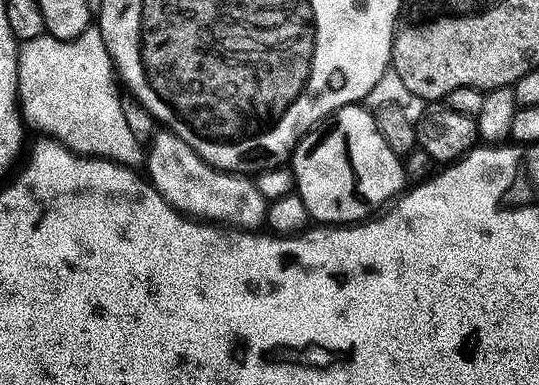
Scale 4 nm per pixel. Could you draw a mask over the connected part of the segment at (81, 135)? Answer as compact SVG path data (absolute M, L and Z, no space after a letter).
M100 29L89 30L74 42L64 42L46 36L39 40L20 43L19 88L24 121L47 133L44 135L68 147L74 154L103 158L129 169L138 169L144 165L145 150L144 147L137 144L128 121L126 121L119 75Z

